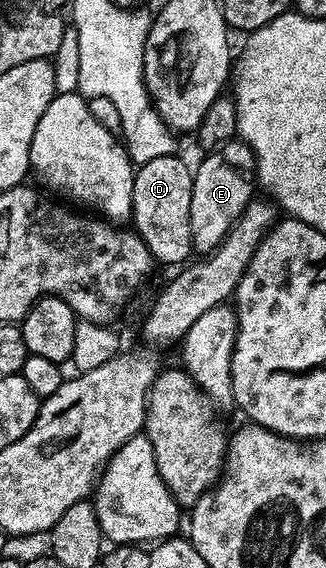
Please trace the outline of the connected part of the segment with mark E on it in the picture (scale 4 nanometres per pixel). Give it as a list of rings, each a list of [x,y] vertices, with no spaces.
[[[232,140],[219,146],[217,149],[202,155],[203,163],[194,167],[193,173],[193,201],[189,203],[189,232],[193,232],[192,251],[196,255],[206,256],[212,254],[223,243],[229,228],[245,212],[245,208],[257,194],[257,179],[255,177],[255,157],[253,152],[242,140]]]

